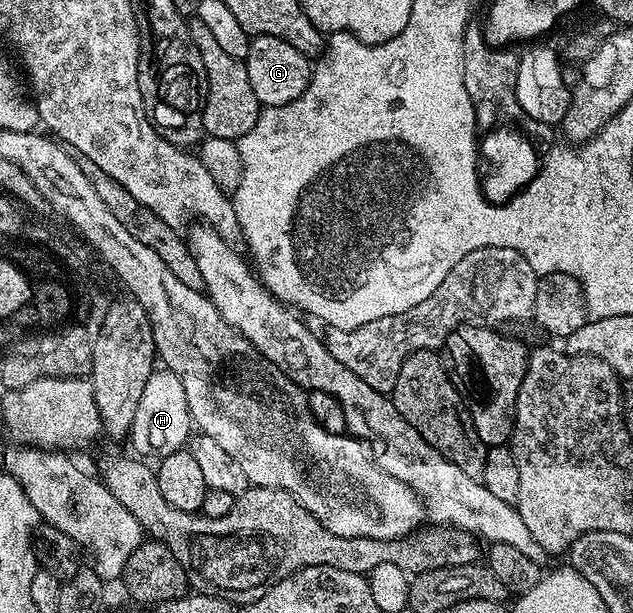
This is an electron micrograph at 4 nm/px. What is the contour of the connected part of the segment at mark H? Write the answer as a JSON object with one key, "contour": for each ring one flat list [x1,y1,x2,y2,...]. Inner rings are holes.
{"contour":[[166,370,152,372,149,382,145,382,145,390,141,393,141,403,137,406,137,414,133,414,133,426,129,433,129,441,131,440,132,446,136,448,134,451,143,458,168,456,180,451,186,445,183,443,186,442,190,432,193,432,193,425,189,414,189,402,185,402,185,386,181,386,181,378,177,378,177,374]]}

